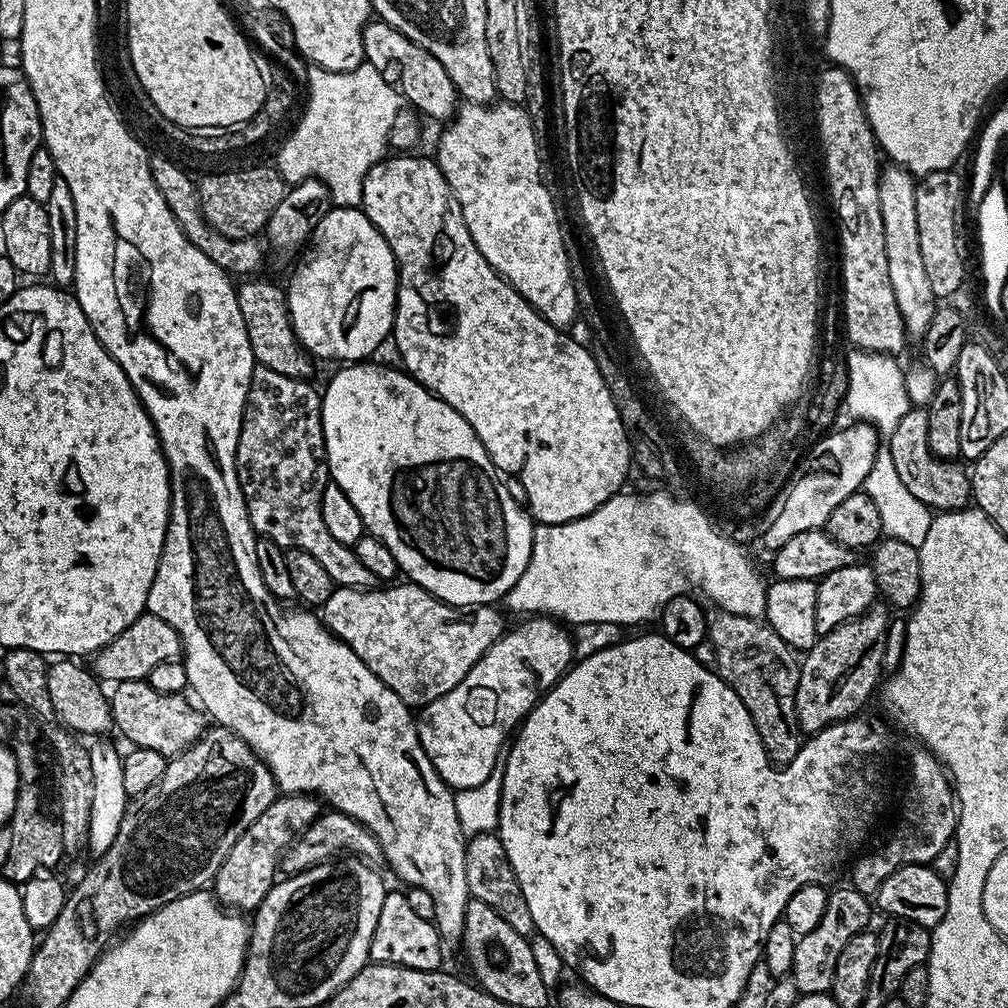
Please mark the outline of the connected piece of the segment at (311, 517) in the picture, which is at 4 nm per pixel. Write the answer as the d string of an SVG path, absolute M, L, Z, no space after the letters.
M261 364L252 370L252 386L248 390L236 451L236 473L248 507L248 517L257 537L270 539L285 550L306 550L306 554L311 554L326 569L326 574L330 574L333 585L371 590L377 587L376 576L358 562L356 551L347 544L337 542L330 535L330 530L326 530L326 522L322 522L322 490L330 483L330 473L320 417L322 396L310 385L308 380L295 380Z

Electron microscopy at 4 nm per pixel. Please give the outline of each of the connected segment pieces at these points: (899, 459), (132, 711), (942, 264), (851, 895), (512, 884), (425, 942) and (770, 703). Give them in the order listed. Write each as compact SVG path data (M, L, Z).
M909 407L908 412L902 414L902 422L898 422L898 426L894 426L894 434L887 437L886 443L890 450L890 458L894 458L894 470L898 470L898 478L902 478L902 486L906 486L906 490L910 490L910 494L914 494L914 498L918 498L918 502L940 512L954 512L957 508L969 507L972 495L972 482L969 473L965 469L963 472L958 466L959 463L940 460L930 450L928 445L928 414L923 407Z
M147 680L122 682L115 685L111 690L113 691L110 692L112 722L115 731L120 731L129 740L129 745L145 748L146 750L158 750L163 756L171 758L184 751L194 741L199 740L206 731L206 723L204 724L204 720L206 721L205 713L191 699L188 701L187 695L179 692L160 694L158 690L154 690L148 685Z
M956 170L930 172L919 177L914 198L918 212L918 242L922 246L922 263L930 287L937 298L952 296L964 284L964 248L960 245L960 227L964 224L964 180Z
M845 886L845 888L835 889L833 887L829 891L826 914L822 914L822 922L818 922L818 926L814 926L810 934L799 937L796 941L790 975L797 983L800 994L818 996L831 991L838 954L842 954L850 938L854 938L869 927L868 919L871 918L872 912L874 913L874 908L869 897L863 896L857 888Z
M487 832L467 837L464 845L466 854L466 882L468 895L478 902L486 902L511 928L518 930L526 938L536 932L534 918L530 918L530 906L526 906L526 898L522 898L522 890L518 886L518 878L514 874L514 866L510 866L510 858L506 858L506 846L502 846L496 832Z
M385 891L382 914L378 914L378 926L374 926L374 938L370 942L370 957L378 964L397 964L414 970L437 971L440 964L442 941L440 931L433 921L418 918L403 891Z
M719 610L708 616L707 643L716 655L715 671L742 698L760 735L768 759L777 766L791 762L800 752L802 733L796 717L796 691L800 664L789 648L767 623Z

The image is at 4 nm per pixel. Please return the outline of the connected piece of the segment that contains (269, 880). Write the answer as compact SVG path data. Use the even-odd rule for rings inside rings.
M277 795L276 800L270 802L266 810L262 810L262 815L254 818L246 834L242 834L242 838L230 846L230 854L226 854L222 866L216 872L216 879L210 885L216 899L229 910L256 909L278 879L282 850L289 848L293 840L305 828L309 828L321 812L321 801L315 796Z

